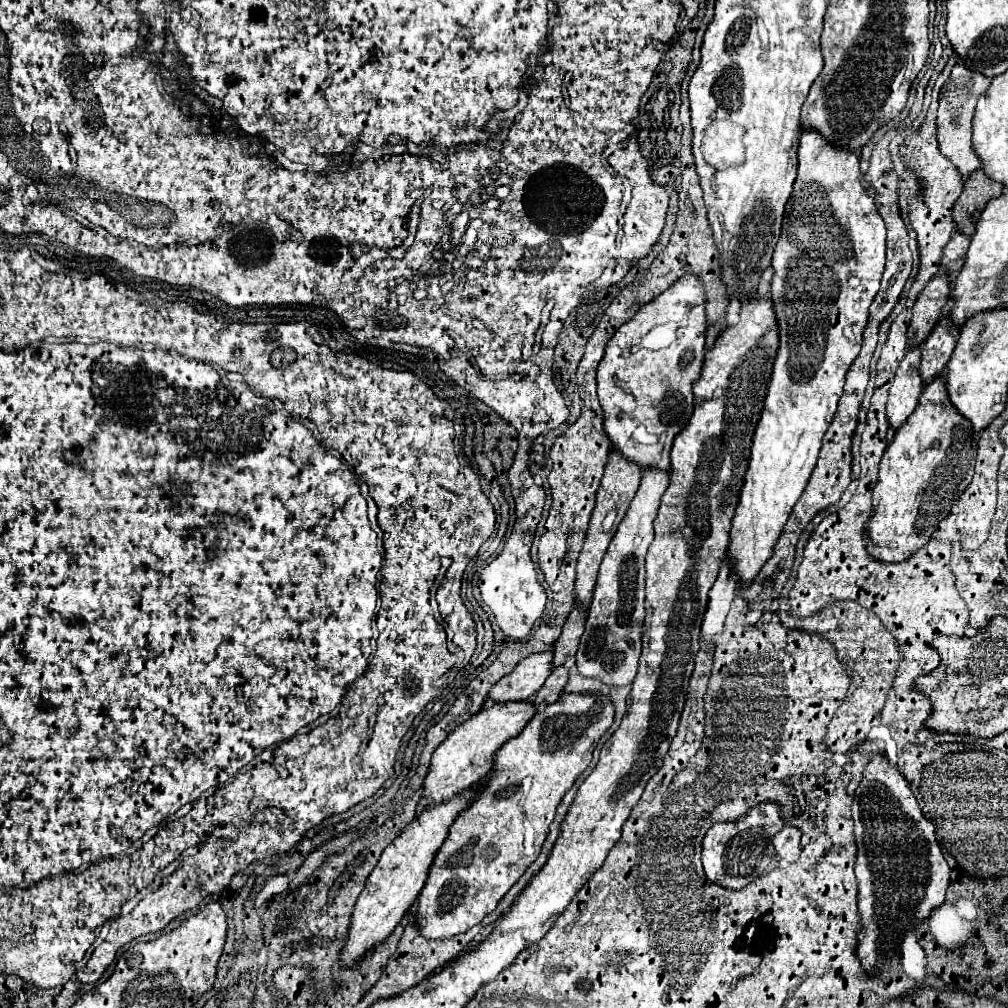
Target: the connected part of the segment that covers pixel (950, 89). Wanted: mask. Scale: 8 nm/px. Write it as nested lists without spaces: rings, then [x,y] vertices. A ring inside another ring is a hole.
[[[955,65],[951,71],[951,77],[945,81],[941,89],[941,101],[939,101],[939,111],[937,111],[937,141],[941,153],[953,161],[953,165],[961,171],[961,175],[969,175],[971,171],[979,169],[979,157],[975,157],[973,145],[971,145],[971,121],[973,121],[973,111],[977,105],[977,99],[989,89],[991,79],[983,77],[981,73],[969,71],[965,65]]]

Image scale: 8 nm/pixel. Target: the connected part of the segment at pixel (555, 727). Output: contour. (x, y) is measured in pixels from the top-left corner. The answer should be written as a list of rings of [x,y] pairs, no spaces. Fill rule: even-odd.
[[[563,693],[555,703],[539,709],[535,717],[531,717],[531,721],[525,725],[523,733],[507,741],[507,745],[495,753],[495,769],[491,769],[491,773],[481,779],[487,781],[487,785],[479,789],[479,797],[471,801],[471,807],[467,807],[463,815],[459,813],[459,817],[455,817],[447,841],[443,841],[439,853],[435,855],[425,887],[417,897],[415,925],[423,937],[443,939],[465,933],[473,925],[481,923],[483,917],[497,907],[499,899],[537,859],[549,833],[549,825],[555,817],[555,807],[573,787],[575,779],[589,767],[597,741],[613,723],[613,713],[613,705],[605,695]]]

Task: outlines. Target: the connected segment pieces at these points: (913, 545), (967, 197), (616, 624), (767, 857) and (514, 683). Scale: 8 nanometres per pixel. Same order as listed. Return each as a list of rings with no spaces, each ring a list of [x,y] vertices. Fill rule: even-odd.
[[[935,377],[931,385],[923,387],[915,413],[911,413],[911,417],[897,429],[893,441],[887,445],[883,453],[879,479],[873,487],[873,515],[867,521],[867,537],[877,547],[867,547],[867,551],[879,561],[893,563],[907,559],[911,553],[923,547],[937,529],[937,525],[951,513],[951,507],[959,501],[967,485],[971,483],[975,471],[975,457],[977,441],[971,423],[965,417],[959,417],[959,413],[955,413],[951,399],[947,399],[945,379]]]
[[[983,169],[971,173],[971,177],[965,179],[965,189],[953,207],[953,221],[955,221],[957,229],[965,235],[975,233],[979,213],[983,213],[989,199],[999,197],[1003,193],[1003,189],[1005,189],[1005,185],[991,181],[987,177],[987,173],[983,173]]]
[[[645,471],[641,485],[631,501],[625,519],[613,535],[603,563],[599,567],[593,603],[587,613],[585,633],[575,655],[577,669],[583,677],[595,677],[607,685],[631,685],[637,675],[641,655],[641,633],[645,617],[645,553],[653,541],[653,521],[659,511],[661,497],[669,485],[669,473]]]
[[[763,801],[733,821],[713,823],[703,839],[703,869],[707,879],[727,889],[743,889],[755,881],[775,857],[775,847],[771,841],[783,825],[781,803],[777,801]]]
[[[553,649],[523,659],[507,677],[501,677],[491,687],[491,693],[487,693],[485,697],[485,705],[507,701],[529,701],[543,687],[545,679],[551,675],[551,657]]]

